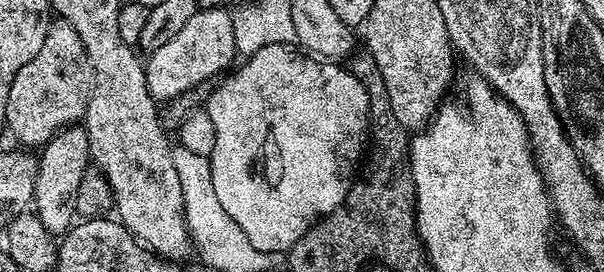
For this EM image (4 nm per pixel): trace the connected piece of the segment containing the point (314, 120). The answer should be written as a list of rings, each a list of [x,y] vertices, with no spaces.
[[[291,44],[265,46],[262,50],[249,55],[243,62],[245,64],[240,69],[237,67],[235,70],[229,71],[219,81],[221,84],[208,96],[206,111],[210,114],[210,122],[214,122],[214,150],[208,157],[210,178],[214,178],[214,195],[217,196],[219,204],[226,209],[226,214],[230,214],[230,218],[234,218],[234,222],[238,222],[238,230],[242,230],[242,234],[246,234],[246,242],[251,242],[254,250],[284,254],[320,217],[333,212],[343,202],[345,194],[352,187],[354,175],[357,173],[358,165],[361,163],[366,148],[366,141],[370,136],[368,91],[363,82],[347,67],[336,62],[325,62],[311,54],[305,54]]]

